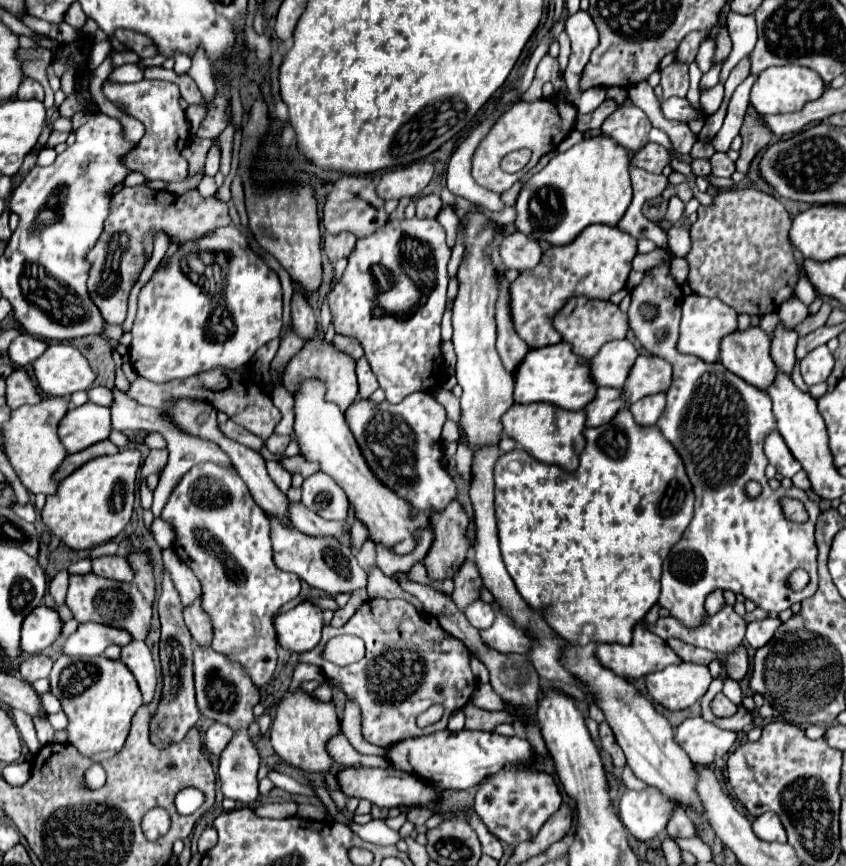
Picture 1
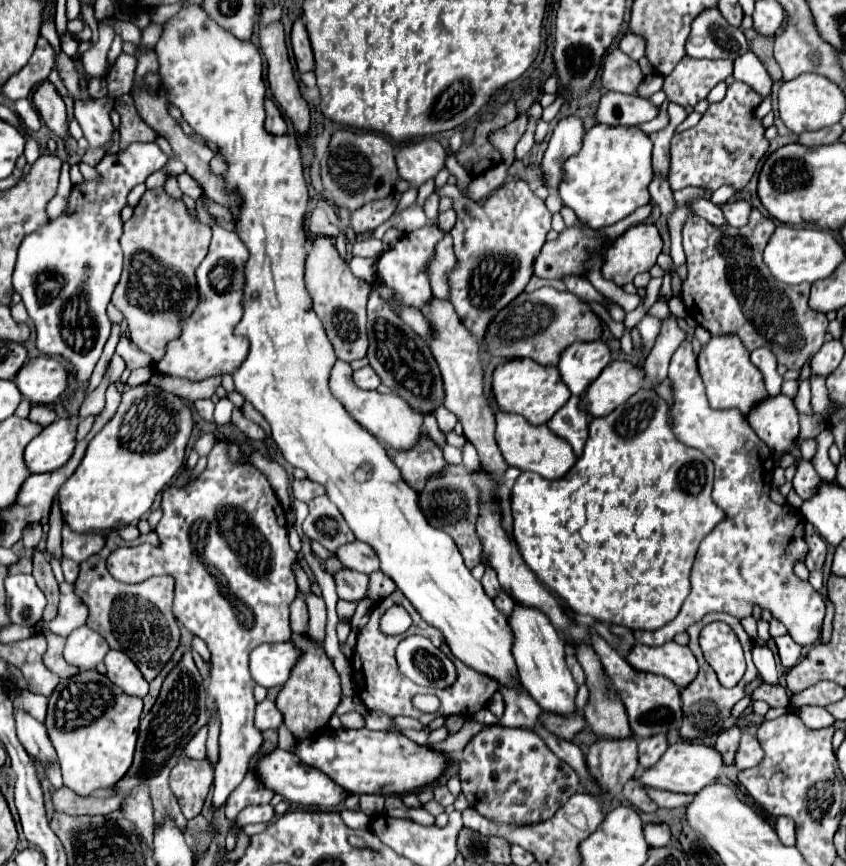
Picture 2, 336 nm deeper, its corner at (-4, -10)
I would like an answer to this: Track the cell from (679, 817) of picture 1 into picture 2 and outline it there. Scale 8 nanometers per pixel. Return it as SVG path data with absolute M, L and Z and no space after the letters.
M658 734L658 736L652 736L652 738L644 738L638 742L638 754L640 754L640 768L648 768L648 766L654 766L664 750L668 748L666 744L666 736L664 734Z

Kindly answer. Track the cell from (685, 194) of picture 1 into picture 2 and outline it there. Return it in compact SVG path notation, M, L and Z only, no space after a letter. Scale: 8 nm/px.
M730 200L726 204L722 204L720 208L724 208L724 218L730 226L744 226L748 222L748 214L750 214L750 204L746 200Z

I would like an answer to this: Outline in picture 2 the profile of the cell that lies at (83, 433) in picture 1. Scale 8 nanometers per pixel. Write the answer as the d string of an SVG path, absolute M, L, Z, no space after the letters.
M60 418L48 424L28 446L26 446L26 464L32 474L58 470L72 458L76 446L76 428L78 418Z

